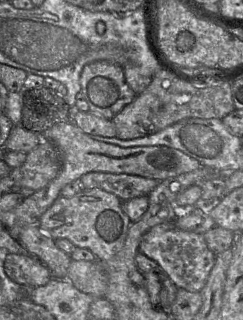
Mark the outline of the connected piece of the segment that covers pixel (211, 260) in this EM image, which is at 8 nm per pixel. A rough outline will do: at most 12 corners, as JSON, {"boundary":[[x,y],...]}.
{"boundary":[[174,222],[151,228],[139,252],[177,288],[200,292],[216,255]]}

